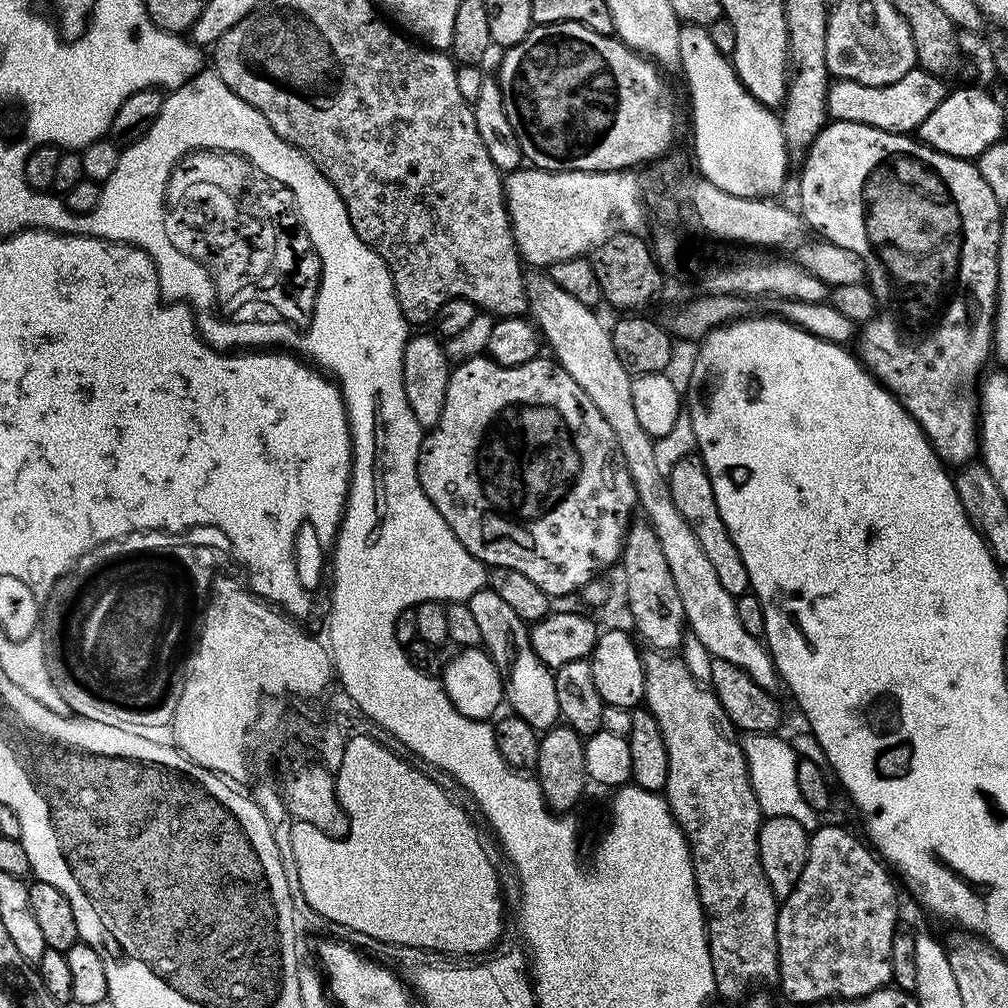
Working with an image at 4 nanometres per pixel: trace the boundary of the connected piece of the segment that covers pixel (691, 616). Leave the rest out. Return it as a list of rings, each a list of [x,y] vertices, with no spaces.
[[[536,270],[525,279],[524,292],[528,296],[528,312],[541,337],[552,347],[551,355],[586,390],[586,398],[598,406],[598,414],[606,418],[610,430],[614,430],[614,438],[618,438],[618,446],[622,446],[622,458],[626,458],[626,466],[630,470],[630,478],[634,478],[636,499],[643,519],[658,534],[658,542],[662,546],[662,555],[670,565],[670,574],[674,577],[674,586],[678,586],[678,598],[682,598],[682,610],[687,627],[696,635],[698,642],[706,646],[706,650],[717,660],[725,660],[738,666],[758,686],[767,692],[775,693],[782,681],[776,673],[776,664],[772,653],[757,637],[746,634],[742,621],[738,618],[738,610],[733,596],[722,590],[718,583],[718,574],[714,574],[714,565],[706,558],[706,550],[702,550],[698,538],[694,538],[694,530],[690,530],[690,522],[678,514],[678,506],[674,506],[674,498],[670,494],[667,475],[660,473],[660,460],[656,457],[654,438],[642,430],[634,411],[634,394],[632,393],[633,373],[618,362],[618,354],[614,354],[612,333],[595,315],[593,309],[586,307],[574,294],[566,294],[562,286],[552,281],[551,275]]]

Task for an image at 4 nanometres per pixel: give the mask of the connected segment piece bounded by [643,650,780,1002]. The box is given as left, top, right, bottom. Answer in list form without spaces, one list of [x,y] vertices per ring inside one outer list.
[[[648,650],[643,653],[643,658],[646,678],[643,703],[650,714],[654,714],[658,730],[662,730],[668,759],[663,795],[692,849],[694,878],[704,911],[704,924],[708,928],[708,949],[712,955],[716,992],[724,1000],[740,1002],[753,991],[752,984],[775,981],[780,970],[776,925],[778,901],[770,890],[770,882],[766,882],[766,874],[758,858],[762,813],[750,782],[748,760],[744,757],[744,746],[738,739],[737,729],[724,713],[715,692],[697,682],[690,670],[686,670],[679,655],[664,650]]]

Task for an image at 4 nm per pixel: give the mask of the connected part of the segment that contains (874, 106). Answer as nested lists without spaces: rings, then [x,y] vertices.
[[[922,67],[911,68],[898,82],[886,86],[866,86],[853,80],[833,79],[828,86],[826,106],[832,120],[858,122],[881,128],[887,132],[912,134],[919,129],[920,123],[930,118],[931,112],[938,107],[946,95],[945,81],[939,76],[930,74]]]

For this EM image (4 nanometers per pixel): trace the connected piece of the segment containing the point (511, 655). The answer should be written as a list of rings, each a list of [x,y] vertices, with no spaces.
[[[487,586],[473,594],[466,603],[470,606],[470,614],[474,614],[478,630],[482,630],[484,651],[491,656],[504,678],[504,699],[507,707],[512,707],[509,709],[530,722],[534,729],[547,730],[553,727],[560,720],[558,690],[554,690],[556,678],[553,669],[546,667],[538,654],[534,654],[528,637],[529,625],[522,618],[518,618],[514,609]]]

